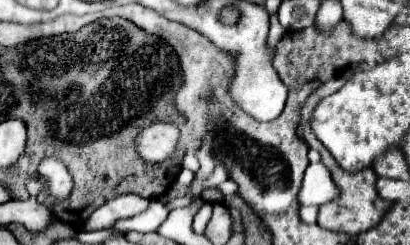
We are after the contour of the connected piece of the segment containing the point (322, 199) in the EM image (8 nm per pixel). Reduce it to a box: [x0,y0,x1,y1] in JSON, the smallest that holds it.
[298,162,340,206]

